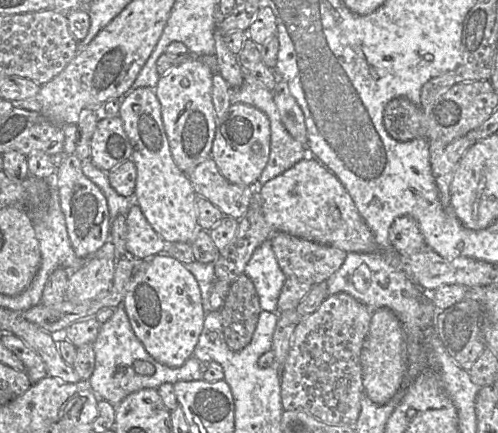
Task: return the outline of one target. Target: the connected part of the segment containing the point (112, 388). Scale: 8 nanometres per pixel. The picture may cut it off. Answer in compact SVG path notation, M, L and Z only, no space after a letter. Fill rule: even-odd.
M119 305L114 309L112 317L101 324L98 336L92 344L95 353L95 368L88 380L89 387L99 399L106 400L117 406L129 394L141 389L156 389L164 384L174 384L178 381L202 380L201 362L192 355L179 368L170 368L157 362L144 348L134 334L124 307ZM136 360L147 361L154 367L153 375L140 375L134 371Z

